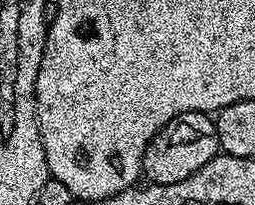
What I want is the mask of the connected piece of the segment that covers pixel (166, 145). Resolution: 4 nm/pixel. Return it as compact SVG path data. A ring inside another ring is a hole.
M196 110L176 114L145 148L142 177L151 184L177 184L177 180L193 176L197 168L205 168L205 164L209 164L209 160L213 160L218 153L217 128L211 114L202 114Z

